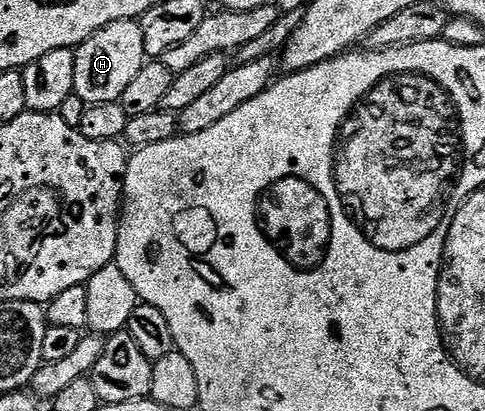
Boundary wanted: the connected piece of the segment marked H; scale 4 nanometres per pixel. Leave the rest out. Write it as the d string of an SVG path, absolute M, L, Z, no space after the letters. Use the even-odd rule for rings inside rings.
M135 19L114 21L98 29L85 43L75 48L74 93L87 105L90 103L115 103L120 100L126 85L138 77L146 56L142 45L142 29Z

